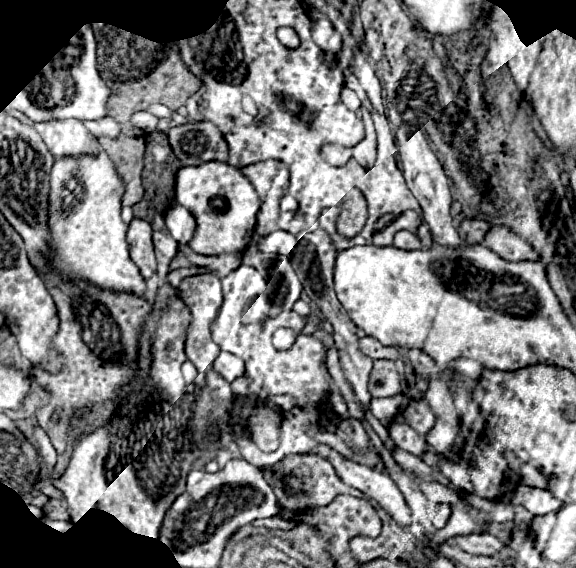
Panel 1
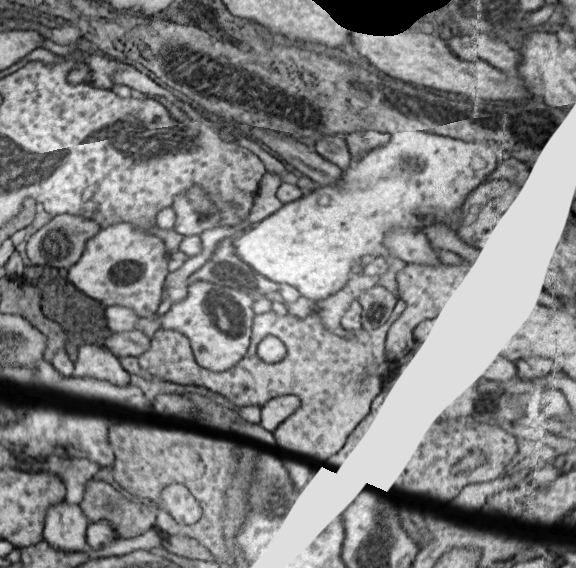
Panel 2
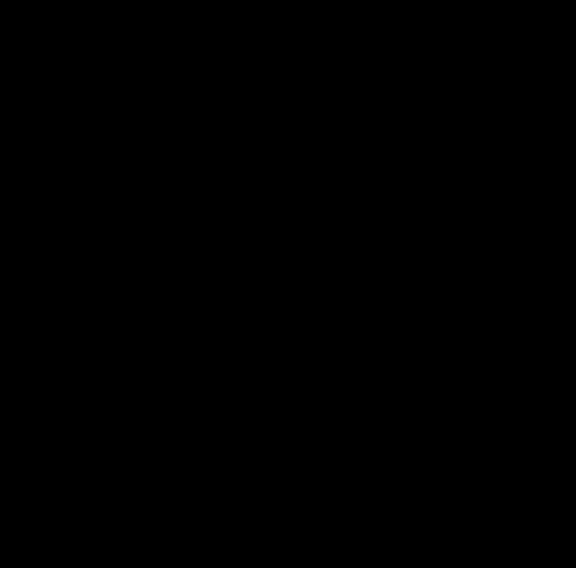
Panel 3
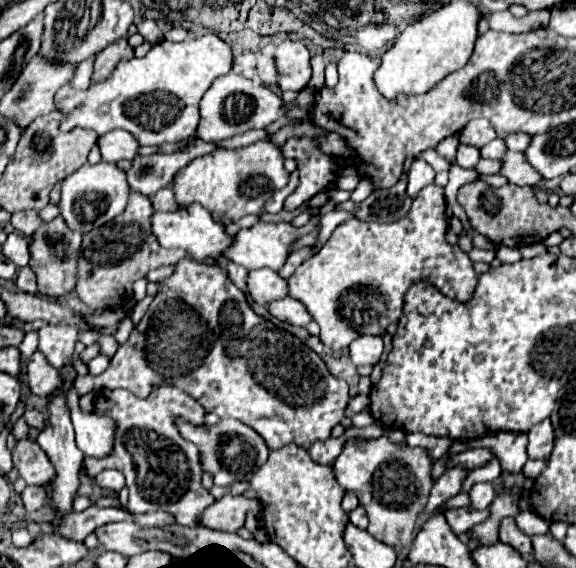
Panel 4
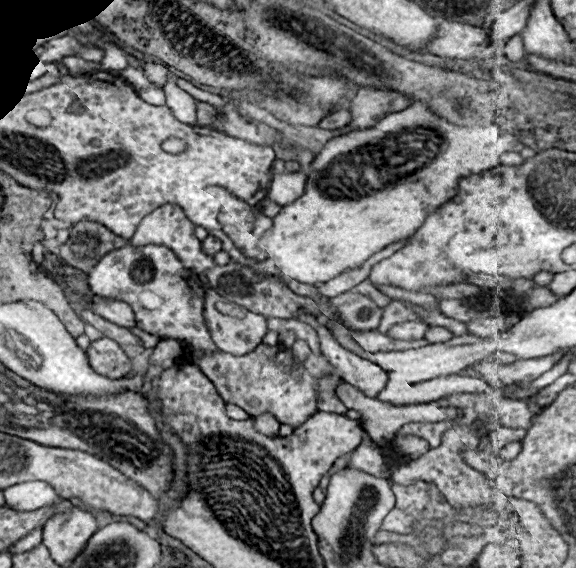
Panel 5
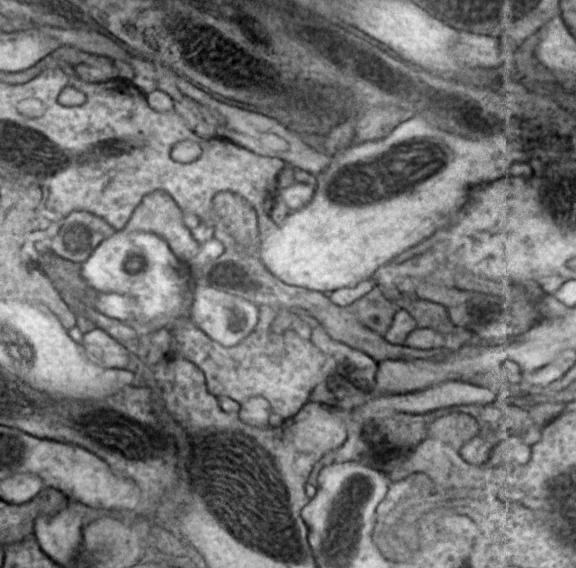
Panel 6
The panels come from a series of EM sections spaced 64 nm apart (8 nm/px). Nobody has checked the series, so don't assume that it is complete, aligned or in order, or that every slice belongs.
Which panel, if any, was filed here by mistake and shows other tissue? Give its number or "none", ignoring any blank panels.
4

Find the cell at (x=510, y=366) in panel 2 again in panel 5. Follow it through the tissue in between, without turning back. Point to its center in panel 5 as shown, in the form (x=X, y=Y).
(x=410, y=331)

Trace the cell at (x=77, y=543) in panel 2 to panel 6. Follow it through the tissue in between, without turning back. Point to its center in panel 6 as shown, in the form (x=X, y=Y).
(x=59, y=536)

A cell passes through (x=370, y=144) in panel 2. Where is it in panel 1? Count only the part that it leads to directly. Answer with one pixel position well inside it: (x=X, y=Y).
(x=502, y=243)

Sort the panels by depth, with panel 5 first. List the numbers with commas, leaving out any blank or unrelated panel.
5, 6, 1, 2

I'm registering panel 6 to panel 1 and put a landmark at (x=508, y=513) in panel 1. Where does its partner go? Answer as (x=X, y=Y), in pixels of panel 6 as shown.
(x=558, y=323)

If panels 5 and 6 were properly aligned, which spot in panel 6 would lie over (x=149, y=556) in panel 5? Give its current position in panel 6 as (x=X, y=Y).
(x=140, y=547)

